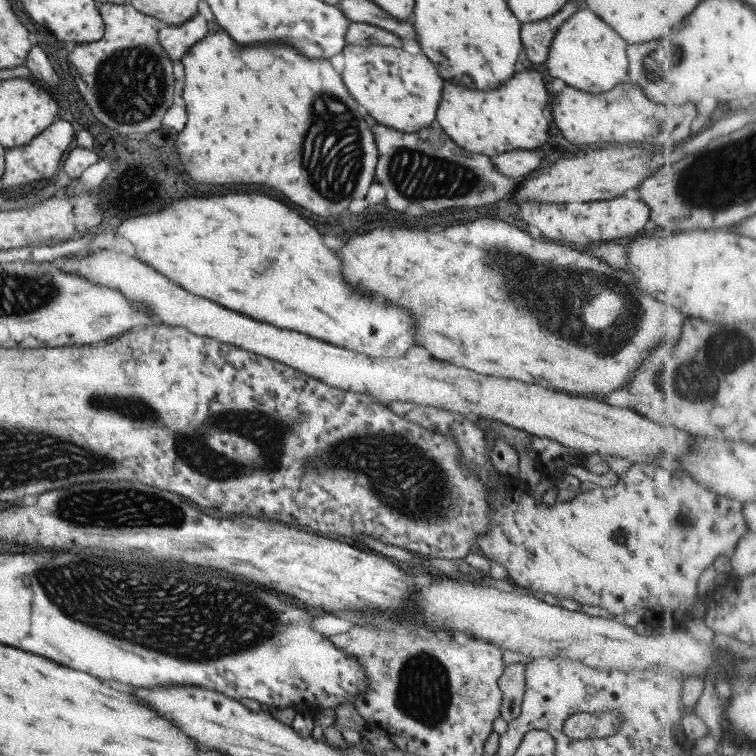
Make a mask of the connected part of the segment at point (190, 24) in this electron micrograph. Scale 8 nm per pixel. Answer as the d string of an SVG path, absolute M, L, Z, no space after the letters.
M195 14L185 22L178 25L163 25L157 31L160 47L172 60L172 64L180 62L185 51L195 44L199 38L203 38L207 32L207 22L203 16Z

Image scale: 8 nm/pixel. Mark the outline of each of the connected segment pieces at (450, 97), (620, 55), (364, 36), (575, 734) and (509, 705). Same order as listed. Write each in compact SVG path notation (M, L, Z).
M534 69L513 72L502 85L484 91L445 80L435 114L439 126L435 128L443 130L443 134L468 153L484 154L491 159L517 148L539 150L548 136L547 99L541 75Z
M581 6L567 20L560 24L551 39L545 66L552 77L557 77L565 85L587 91L589 94L599 94L611 90L616 84L628 78L628 58L626 46L628 44L606 22L593 14L587 6Z
M350 22L345 36L345 45L401 47L401 41L396 34L367 23Z
M615 708L593 712L576 712L562 724L562 731L570 739L594 739L613 736L620 728L623 717Z
M516 662L505 666L498 678L501 693L500 717L508 723L520 713L520 702L524 693L525 664Z

